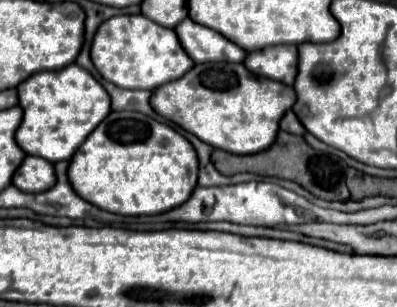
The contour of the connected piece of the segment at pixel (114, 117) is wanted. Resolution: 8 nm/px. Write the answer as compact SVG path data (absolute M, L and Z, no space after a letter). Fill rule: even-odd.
M110 112L72 156L68 178L76 194L122 216L154 216L180 206L196 186L196 150L168 124L140 112Z

